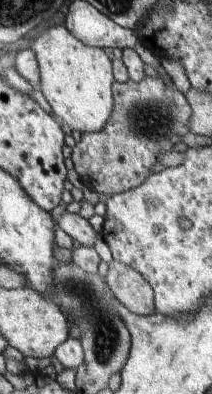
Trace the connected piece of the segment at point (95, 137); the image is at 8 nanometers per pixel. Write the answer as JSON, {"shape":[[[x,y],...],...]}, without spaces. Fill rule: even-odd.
{"shape":[[[157,75],[139,82],[115,82],[115,106],[107,126],[102,131],[83,134],[72,149],[74,168],[88,188],[111,197],[140,187],[152,175],[152,165],[159,162],[160,155],[172,151],[182,141],[182,135],[191,132],[193,107],[189,99],[174,84],[163,83]]]}

